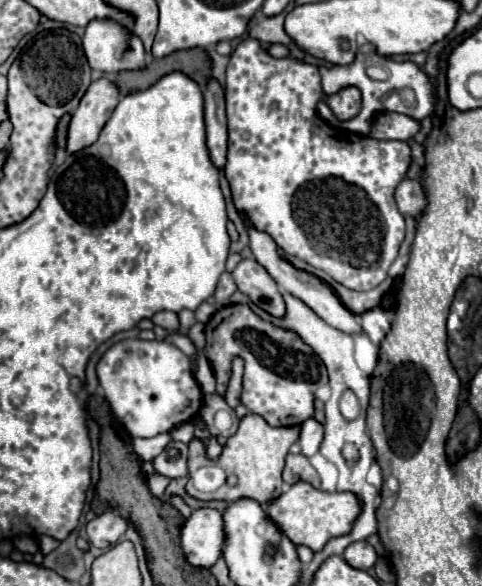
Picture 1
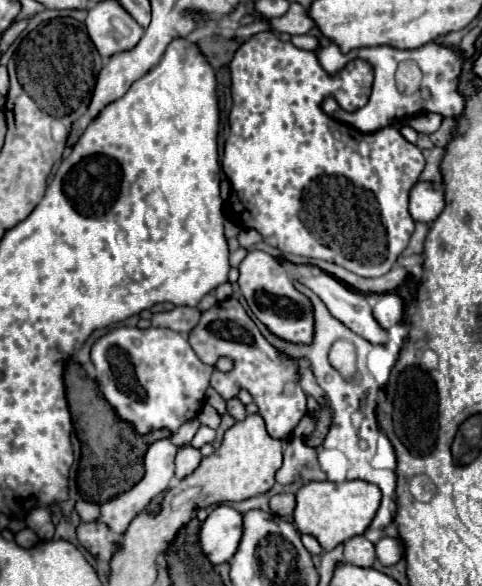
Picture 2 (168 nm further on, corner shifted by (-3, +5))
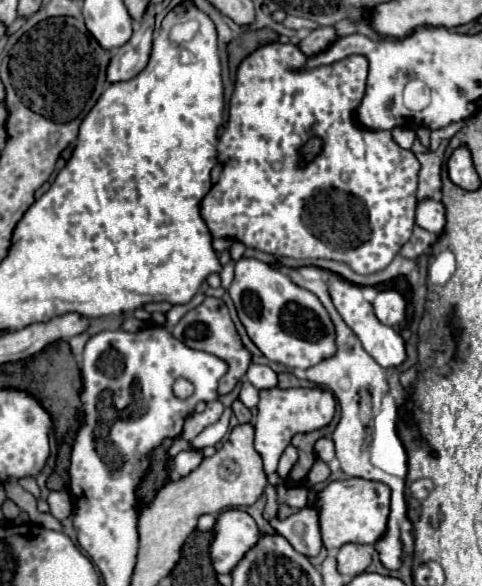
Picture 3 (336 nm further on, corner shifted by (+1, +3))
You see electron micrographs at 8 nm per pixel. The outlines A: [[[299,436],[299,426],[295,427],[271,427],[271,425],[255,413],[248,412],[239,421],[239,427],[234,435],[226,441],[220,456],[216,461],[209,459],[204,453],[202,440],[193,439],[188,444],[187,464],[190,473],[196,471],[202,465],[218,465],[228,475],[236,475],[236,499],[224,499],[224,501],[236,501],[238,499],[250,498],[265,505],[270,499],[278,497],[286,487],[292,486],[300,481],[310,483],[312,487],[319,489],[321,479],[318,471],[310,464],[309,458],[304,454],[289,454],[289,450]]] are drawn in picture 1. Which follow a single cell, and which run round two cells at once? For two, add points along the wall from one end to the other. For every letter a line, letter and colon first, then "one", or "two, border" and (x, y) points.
A: two, border (288, 453), (282, 469), (282, 480), (285, 484)

